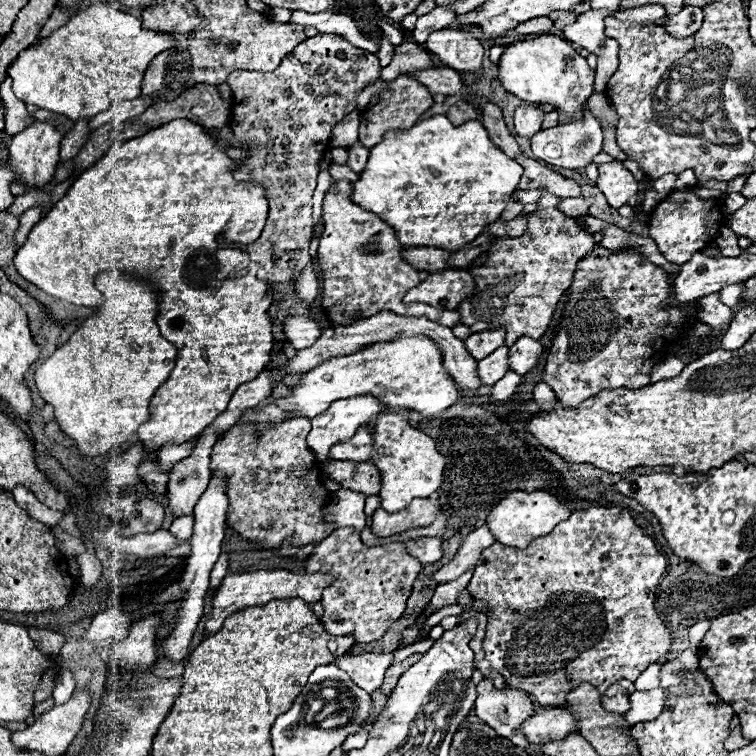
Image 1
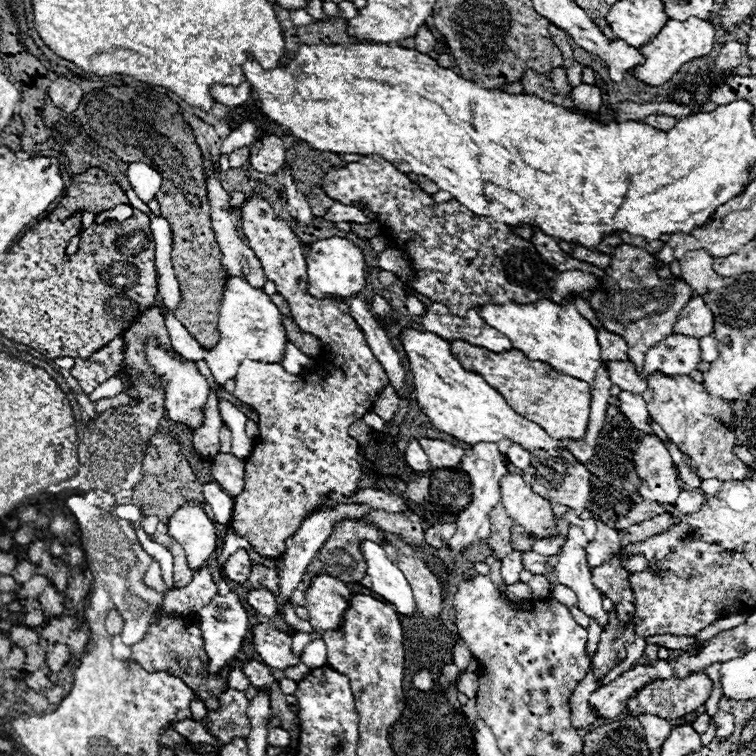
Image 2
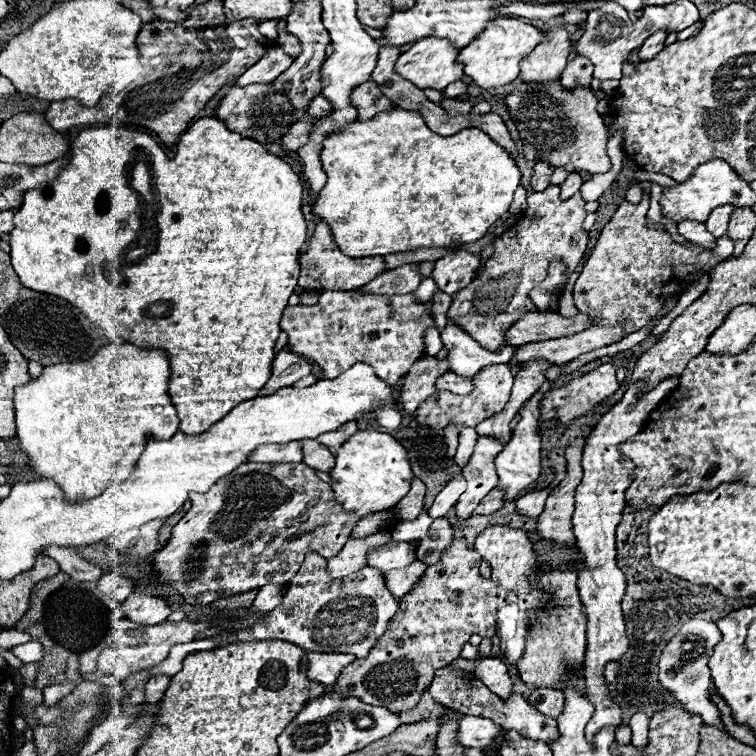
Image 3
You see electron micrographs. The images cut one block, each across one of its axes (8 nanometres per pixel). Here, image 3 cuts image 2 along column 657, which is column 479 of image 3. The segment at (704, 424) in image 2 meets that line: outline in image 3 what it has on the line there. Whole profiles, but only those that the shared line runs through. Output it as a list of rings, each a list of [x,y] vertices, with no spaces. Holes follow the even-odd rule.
[[[508,364],[486,366],[480,374],[472,378],[472,384],[474,384],[474,390],[468,396],[452,396],[450,392],[434,392],[428,400],[424,400],[424,404],[418,406],[416,410],[418,424],[426,424],[436,430],[444,430],[452,422],[458,422],[458,428],[480,424],[484,416],[492,416],[492,412],[500,412],[500,408],[504,408],[504,404],[508,402],[508,396],[512,390],[512,370]]]

